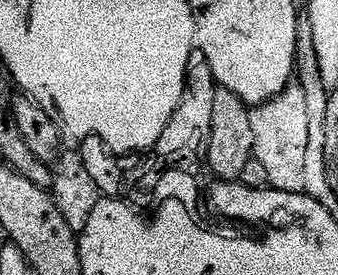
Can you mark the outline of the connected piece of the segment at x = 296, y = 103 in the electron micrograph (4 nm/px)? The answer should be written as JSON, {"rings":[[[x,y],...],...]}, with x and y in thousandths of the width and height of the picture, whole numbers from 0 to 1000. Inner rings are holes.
{"rings":[[[861,305],[778,371],[787,371],[778,385],[754,382],[740,404],[751,571],[781,596],[808,687],[846,691],[858,705],[902,695],[905,571],[923,560],[923,535],[911,524],[914,436],[902,335],[888,309]]]}

